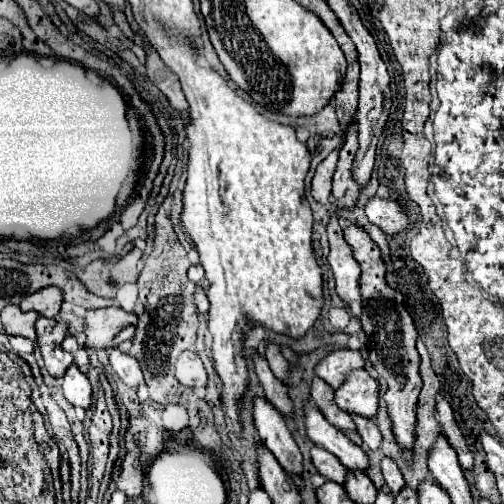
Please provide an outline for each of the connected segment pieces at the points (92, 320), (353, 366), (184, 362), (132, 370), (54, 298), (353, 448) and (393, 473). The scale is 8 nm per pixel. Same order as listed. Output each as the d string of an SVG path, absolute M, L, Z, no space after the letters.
M102 308L86 312L86 348L112 348L130 340L136 332L138 316L122 308Z
M334 350L326 358L322 358L316 366L316 376L320 376L324 382L328 382L334 390L338 390L344 380L350 376L350 372L364 368L364 358L356 350Z
M182 352L176 362L176 378L180 384L188 388L204 388L206 386L206 370L196 352Z
M112 348L112 352L110 352L108 358L110 358L112 370L120 376L120 380L124 384L134 386L134 388L138 388L138 386L144 384L144 378L142 378L142 370L140 370L138 360L134 360L132 356L120 352L118 348Z
M48 286L48 288L42 288L42 290L26 296L20 302L20 308L22 310L34 310L42 316L54 318L60 312L60 304L62 304L62 292L56 286Z
M306 402L306 432L308 438L316 444L332 452L348 470L368 470L368 454L362 446L354 444L348 436L344 436L336 426L332 426L318 406L312 406L312 402Z
M384 458L384 460L382 460L382 472L384 472L386 484L390 486L392 494L398 494L398 492L400 492L400 488L404 486L404 478L402 478L400 468L394 464L394 460Z

